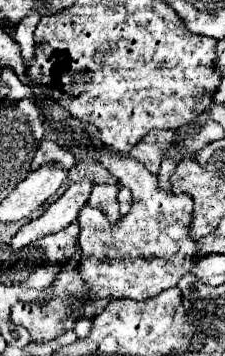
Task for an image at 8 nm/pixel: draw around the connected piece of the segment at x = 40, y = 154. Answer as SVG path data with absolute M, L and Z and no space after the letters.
M43 140L35 152L35 158L33 158L33 170L45 166L45 164L61 164L63 170L71 168L75 164L75 158L73 154L69 154L67 150L63 150L57 142L53 140Z

